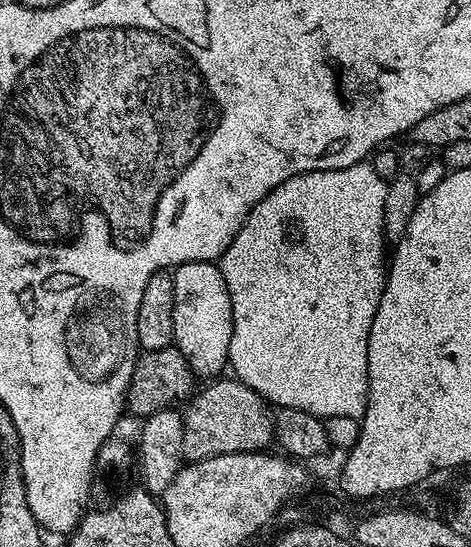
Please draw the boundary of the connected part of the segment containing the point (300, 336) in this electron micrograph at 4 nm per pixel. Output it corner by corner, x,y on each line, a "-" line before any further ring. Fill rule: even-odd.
371,162
355,163
346,169
329,171
311,171
290,177
282,181
246,217
238,237
230,241
230,249
221,255
218,266
225,278
229,290
230,304
233,305
233,337
230,338
230,371
250,389
254,389
269,404
290,411
305,411
325,421
336,419
353,419
359,421
364,417
368,404
368,338
374,313
378,313
378,301
382,301
384,280
386,278
386,251
384,255
384,199
388,196
388,183
378,173
374,173

